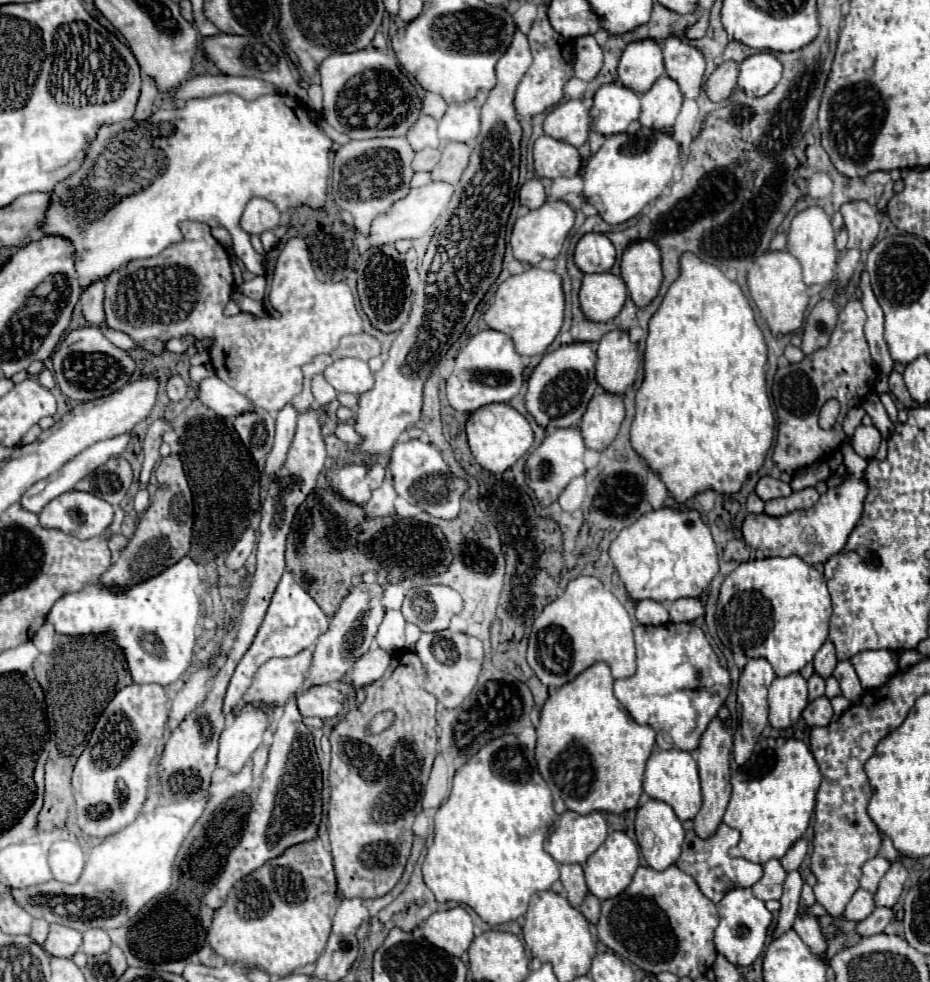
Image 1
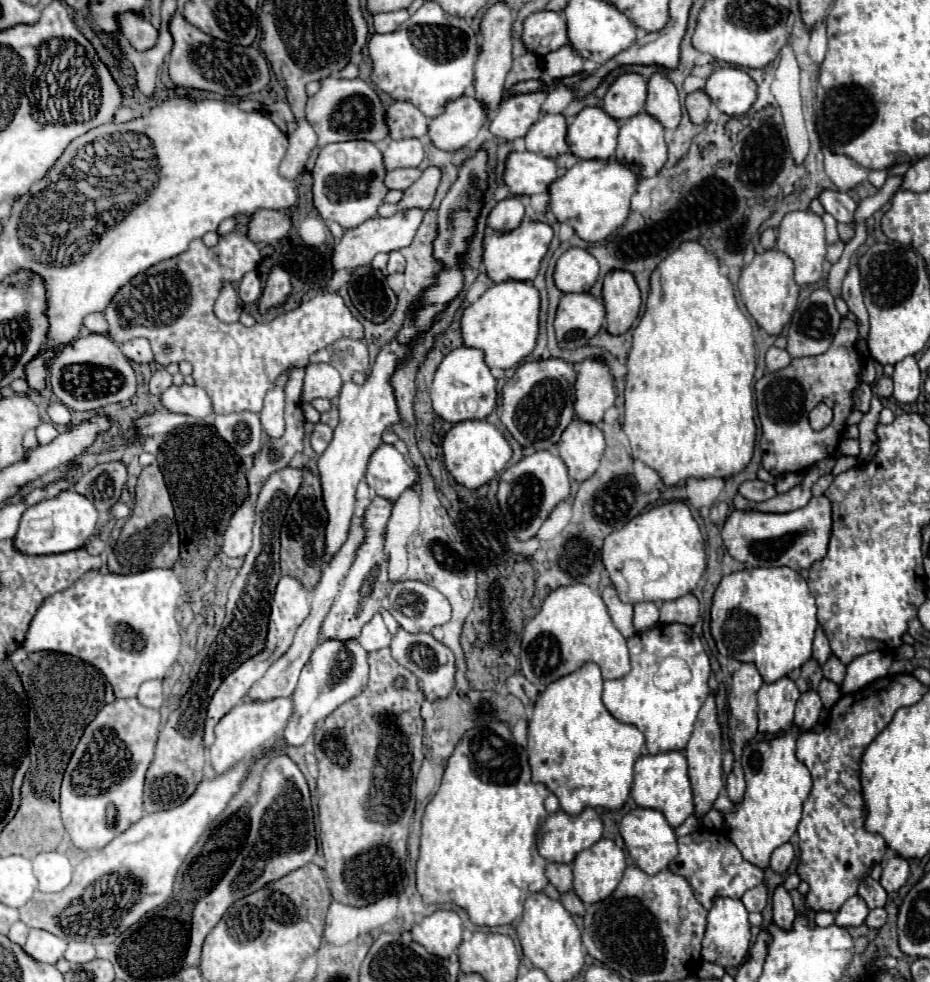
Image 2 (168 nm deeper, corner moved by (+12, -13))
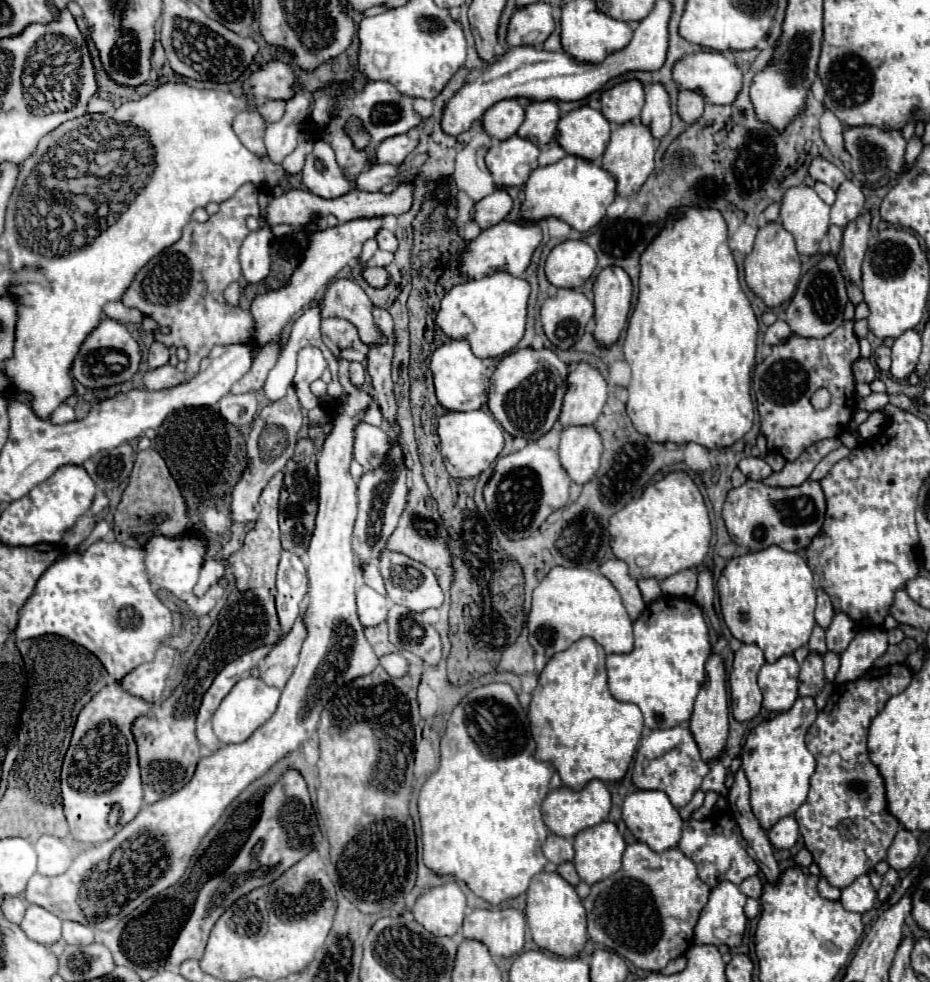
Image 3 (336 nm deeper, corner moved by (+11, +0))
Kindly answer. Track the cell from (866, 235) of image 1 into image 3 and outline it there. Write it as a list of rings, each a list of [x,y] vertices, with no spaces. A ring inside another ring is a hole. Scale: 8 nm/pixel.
[[[815,156],[813,162],[809,164],[809,174],[813,176],[813,180],[821,180],[825,184],[829,184],[833,190],[837,190],[841,186],[841,182],[845,180],[845,172],[839,170],[833,162],[825,160],[823,156]]]

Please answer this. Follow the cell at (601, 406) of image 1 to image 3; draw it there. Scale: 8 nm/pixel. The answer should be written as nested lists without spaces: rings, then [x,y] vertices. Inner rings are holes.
[[[571,426],[561,430],[559,462],[575,484],[585,484],[599,470],[601,436],[593,426]]]

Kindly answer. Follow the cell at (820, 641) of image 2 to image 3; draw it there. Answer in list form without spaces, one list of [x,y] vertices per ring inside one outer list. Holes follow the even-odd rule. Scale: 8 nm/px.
[[[817,590],[817,610],[815,610],[815,622],[821,626],[821,628],[827,628],[831,624],[831,618],[833,618],[833,606],[831,606],[831,600],[829,596],[825,594],[825,590]]]

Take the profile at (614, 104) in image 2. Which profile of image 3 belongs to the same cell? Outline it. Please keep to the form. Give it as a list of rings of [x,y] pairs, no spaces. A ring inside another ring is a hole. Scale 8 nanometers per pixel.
[[[629,80],[623,84],[605,90],[601,96],[601,112],[609,122],[625,124],[639,116],[643,108],[643,86],[637,80]]]

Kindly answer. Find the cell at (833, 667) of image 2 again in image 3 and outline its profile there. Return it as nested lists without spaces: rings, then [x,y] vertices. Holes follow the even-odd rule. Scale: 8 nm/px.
[[[835,612],[833,622],[827,628],[827,648],[841,654],[855,638],[855,634],[857,634],[857,624],[845,612]]]

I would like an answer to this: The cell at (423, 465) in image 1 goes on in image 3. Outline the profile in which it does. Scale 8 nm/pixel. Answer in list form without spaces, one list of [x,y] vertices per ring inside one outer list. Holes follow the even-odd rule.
[[[359,422],[355,430],[355,442],[353,442],[353,458],[363,466],[363,470],[377,468],[391,446],[391,436],[377,426]]]

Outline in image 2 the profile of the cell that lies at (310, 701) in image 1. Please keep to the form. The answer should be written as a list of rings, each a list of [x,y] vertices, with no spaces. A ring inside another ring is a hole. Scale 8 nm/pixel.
[[[272,699],[272,701],[242,701],[236,705],[220,723],[216,725],[216,741],[212,743],[210,751],[210,763],[218,775],[224,771],[230,771],[236,763],[240,763],[246,755],[254,753],[258,747],[266,745],[274,739],[274,735],[282,735],[284,727],[288,723],[288,715],[292,715],[292,699]]]

